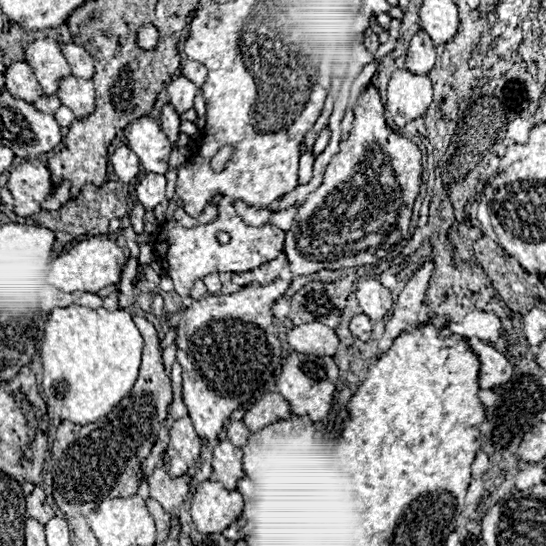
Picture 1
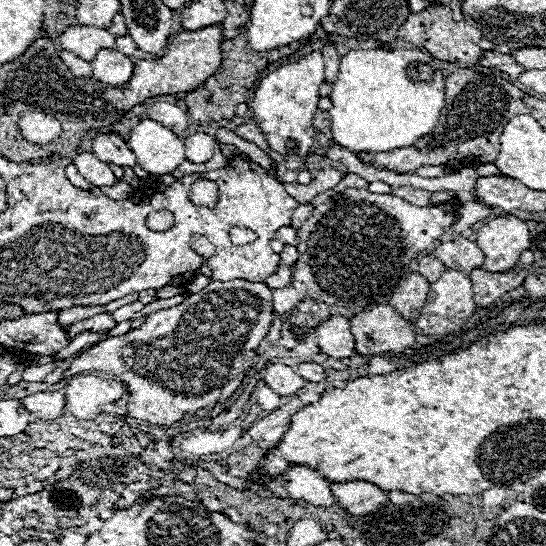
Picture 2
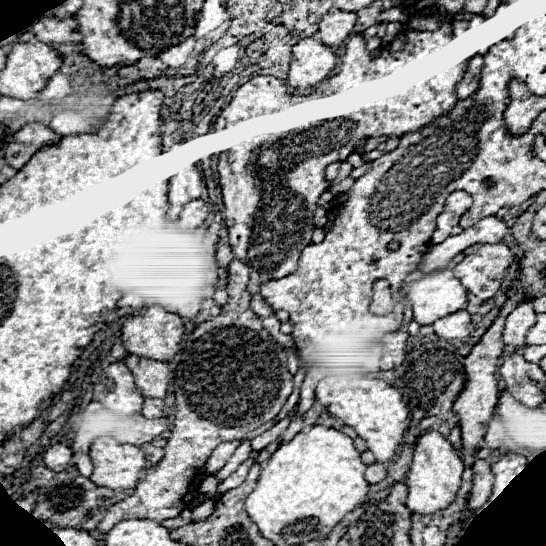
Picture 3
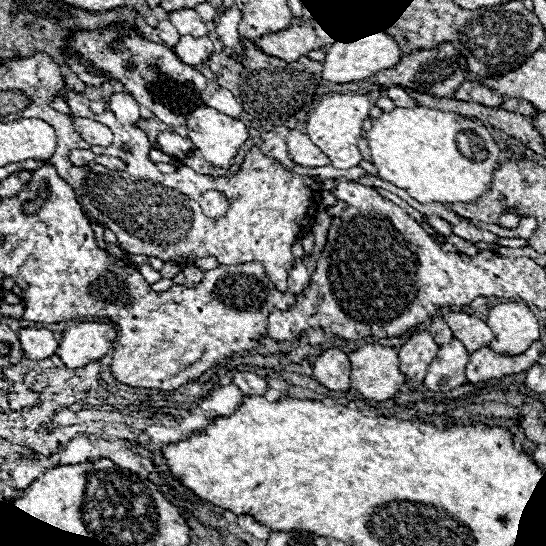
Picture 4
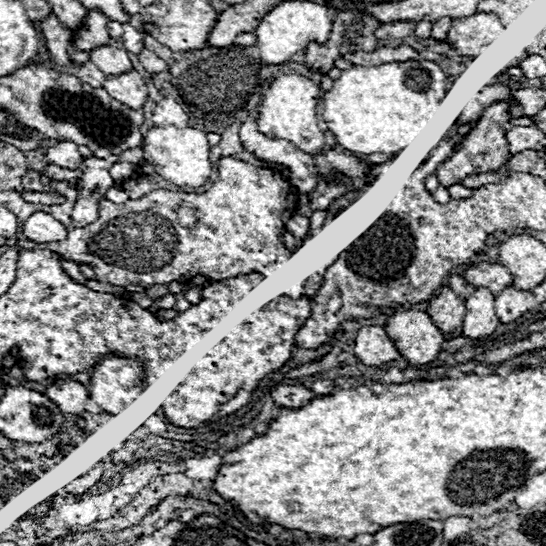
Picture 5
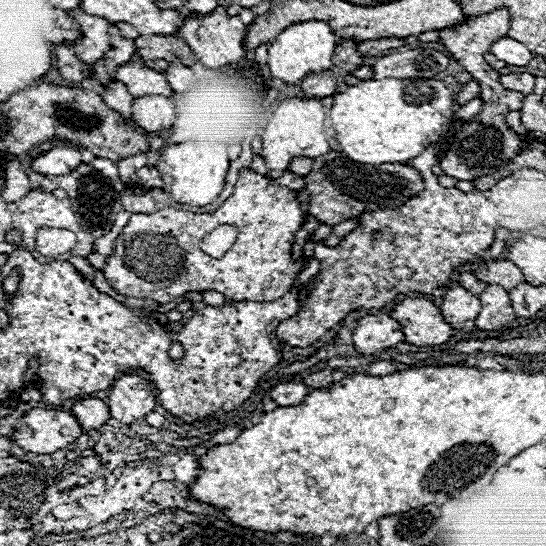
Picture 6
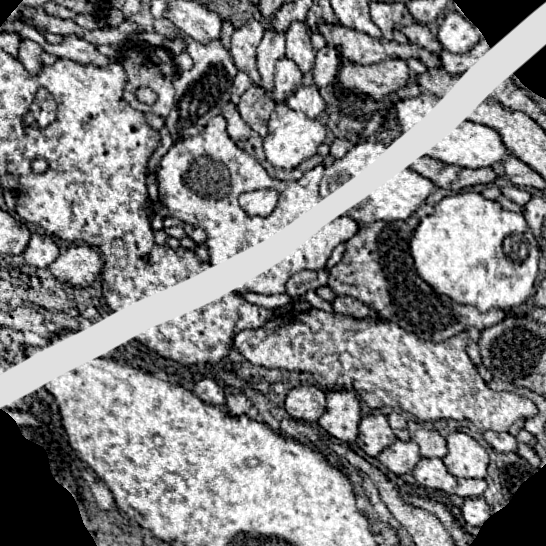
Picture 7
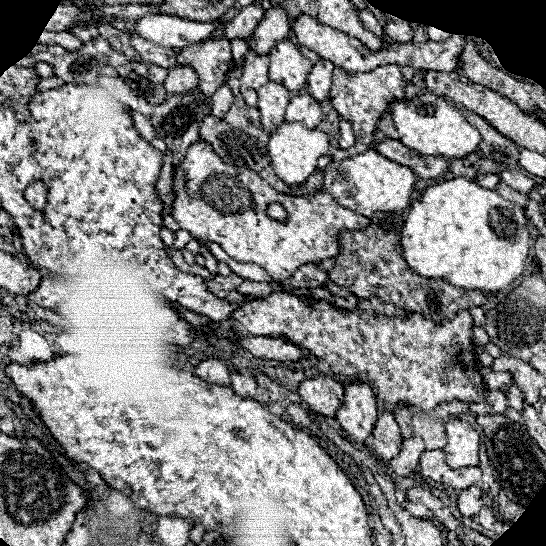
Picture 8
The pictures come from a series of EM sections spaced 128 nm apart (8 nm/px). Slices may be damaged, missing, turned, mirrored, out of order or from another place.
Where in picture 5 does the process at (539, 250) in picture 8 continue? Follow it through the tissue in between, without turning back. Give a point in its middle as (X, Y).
(482, 97)

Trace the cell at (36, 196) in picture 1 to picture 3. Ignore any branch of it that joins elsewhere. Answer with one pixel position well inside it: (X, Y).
(493, 437)

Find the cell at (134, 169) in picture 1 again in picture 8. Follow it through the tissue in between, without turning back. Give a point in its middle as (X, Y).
(305, 109)

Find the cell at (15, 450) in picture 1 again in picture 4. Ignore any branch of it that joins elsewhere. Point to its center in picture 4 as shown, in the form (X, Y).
(471, 92)

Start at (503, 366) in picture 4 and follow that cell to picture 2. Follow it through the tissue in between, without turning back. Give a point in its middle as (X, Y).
(489, 287)

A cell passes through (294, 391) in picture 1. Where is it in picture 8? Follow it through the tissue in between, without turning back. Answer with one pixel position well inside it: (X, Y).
(358, 414)

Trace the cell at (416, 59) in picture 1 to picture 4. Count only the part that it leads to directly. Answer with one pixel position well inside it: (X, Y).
(39, 344)

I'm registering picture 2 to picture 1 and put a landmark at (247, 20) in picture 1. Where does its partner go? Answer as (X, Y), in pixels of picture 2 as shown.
(26, 225)

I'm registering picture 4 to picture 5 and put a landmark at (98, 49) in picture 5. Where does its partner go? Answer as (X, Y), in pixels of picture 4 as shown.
(187, 20)

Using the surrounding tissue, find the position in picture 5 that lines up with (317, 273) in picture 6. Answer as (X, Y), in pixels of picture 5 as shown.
(327, 285)

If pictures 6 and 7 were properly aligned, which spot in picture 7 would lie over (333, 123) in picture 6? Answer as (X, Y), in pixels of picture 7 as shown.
(433, 206)

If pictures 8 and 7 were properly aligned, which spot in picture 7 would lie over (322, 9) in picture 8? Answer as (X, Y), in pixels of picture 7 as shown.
(334, 7)

